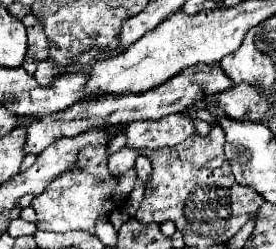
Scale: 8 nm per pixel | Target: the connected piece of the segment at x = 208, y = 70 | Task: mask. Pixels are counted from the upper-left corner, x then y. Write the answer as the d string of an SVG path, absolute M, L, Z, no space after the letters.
M197 64L181 70L181 74L169 78L169 82L163 82L161 86L155 86L153 90L147 90L143 94L123 94L123 96L103 94L99 98L85 98L73 104L69 110L43 116L41 120L29 120L29 124L25 124L27 130L25 152L41 154L47 146L57 142L59 138L73 138L91 128L105 126L105 124L109 126L109 124L129 124L133 120L159 120L167 114L183 112L187 106L201 100L201 94L219 94L229 88L233 88L233 82L221 70L219 64Z

